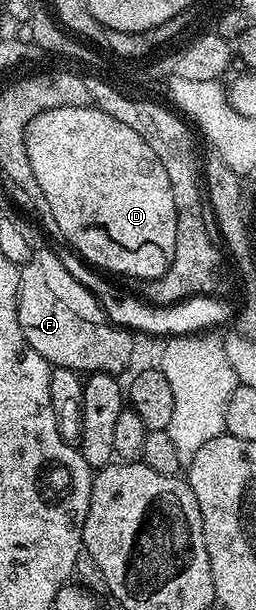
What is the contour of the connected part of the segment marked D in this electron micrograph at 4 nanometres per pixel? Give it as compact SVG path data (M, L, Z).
M94 105L58 106L37 115L27 126L27 135L25 136L29 168L33 168L33 176L49 204L49 214L53 216L55 221L54 229L63 233L63 238L67 241L64 243L74 250L84 262L108 275L124 274L127 278L140 278L143 282L152 281L151 283L154 283L167 273L177 248L177 208L173 204L169 176L165 172L165 168L161 168L161 160L157 160L153 148L149 148L149 144L145 144L145 140L141 140L141 136L137 136L137 132L133 132L133 128L129 128L129 124L121 124L121 120L113 120L113 116L108 114L106 109L95 109Z

